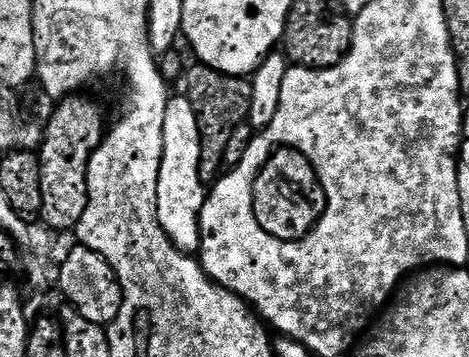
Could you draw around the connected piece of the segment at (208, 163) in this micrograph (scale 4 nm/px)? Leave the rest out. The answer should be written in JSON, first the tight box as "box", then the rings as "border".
{"box":[182,63,252,187],"border":[[[199,63],[187,66],[182,81],[183,84],[188,84],[186,95],[194,107],[194,115],[198,115],[198,135],[202,139],[200,178],[208,187],[221,176],[226,143],[229,142],[234,127],[247,120],[252,98],[252,82],[248,77],[226,75],[222,71],[214,71],[208,65]]]}

